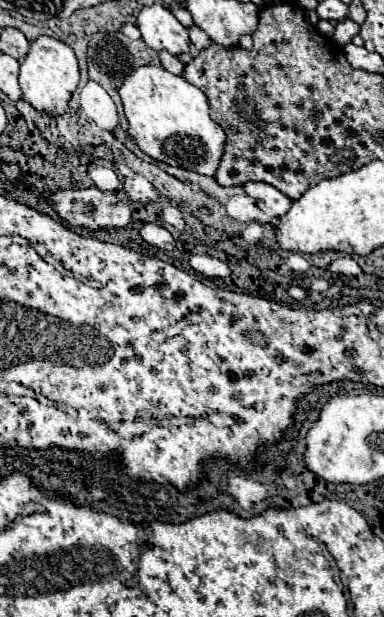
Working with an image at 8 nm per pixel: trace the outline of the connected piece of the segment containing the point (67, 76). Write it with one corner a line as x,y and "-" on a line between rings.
40,36
36,42
32,42
30,52
20,66
22,98
36,110
48,112
56,118
68,110
68,102
78,86
78,78
78,60
74,56
74,50
52,36

